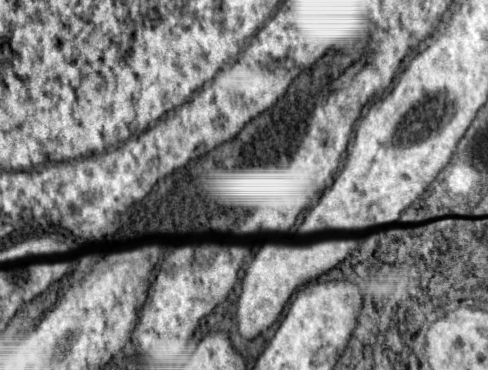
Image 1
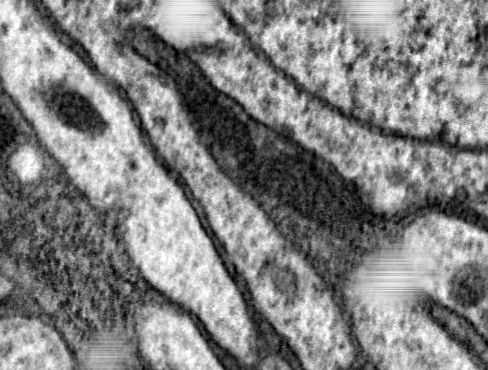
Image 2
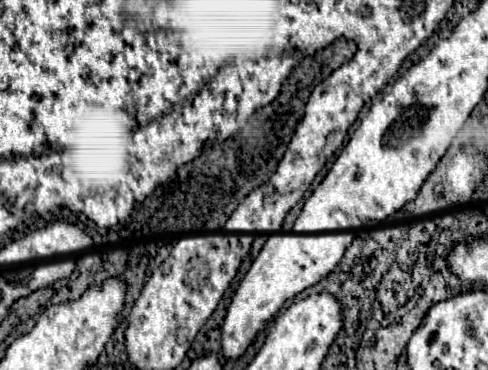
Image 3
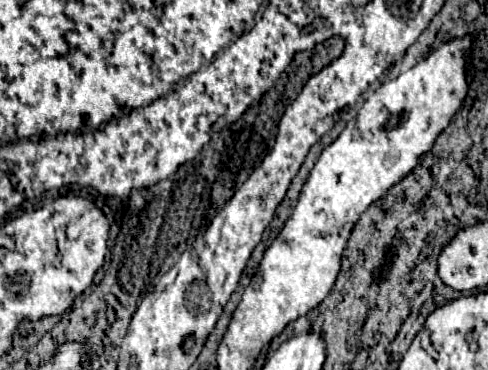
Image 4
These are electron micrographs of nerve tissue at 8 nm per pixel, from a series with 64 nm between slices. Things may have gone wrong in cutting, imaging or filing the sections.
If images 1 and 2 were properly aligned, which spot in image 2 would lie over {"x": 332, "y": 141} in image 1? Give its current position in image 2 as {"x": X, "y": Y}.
{"x": 155, "y": 119}

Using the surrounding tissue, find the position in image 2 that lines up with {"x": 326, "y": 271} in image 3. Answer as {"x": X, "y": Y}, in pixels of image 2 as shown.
{"x": 158, "y": 287}

